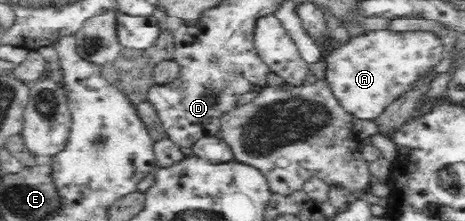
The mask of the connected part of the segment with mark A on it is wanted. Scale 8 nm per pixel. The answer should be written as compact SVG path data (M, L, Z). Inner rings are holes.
M380 29L366 32L333 49L327 61L327 80L338 101L358 119L376 120L385 107L410 87L424 71L435 68L446 55L441 33L435 31L400 32Z

